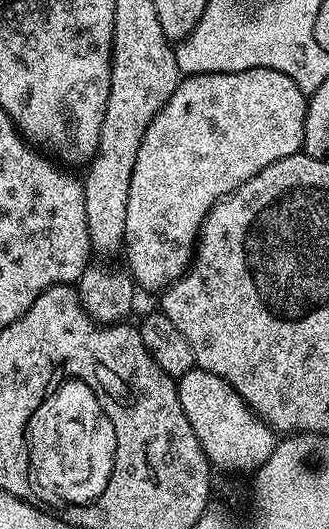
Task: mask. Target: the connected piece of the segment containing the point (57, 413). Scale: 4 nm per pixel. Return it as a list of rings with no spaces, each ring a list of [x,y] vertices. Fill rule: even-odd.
[[[73,381],[61,385],[59,391],[53,393],[51,399],[35,415],[31,425],[31,451],[33,451],[37,481],[43,485],[47,493],[51,493],[55,499],[61,499],[67,505],[79,507],[87,503],[89,499],[93,499],[95,493],[99,493],[99,489],[105,483],[111,481],[113,451],[115,451],[111,425],[101,415],[101,407],[97,399],[83,385],[77,385]]]

